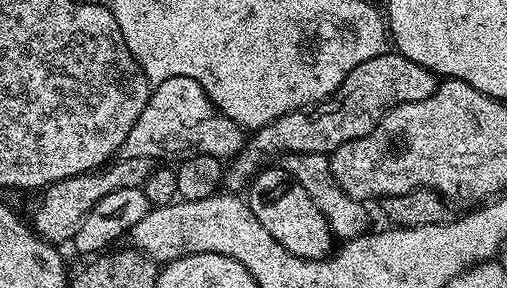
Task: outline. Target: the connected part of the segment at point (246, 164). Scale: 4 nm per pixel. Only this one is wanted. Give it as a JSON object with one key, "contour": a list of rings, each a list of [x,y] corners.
{"contour":[[[386,52],[375,56],[375,60],[363,60],[359,68],[351,68],[351,73],[332,96],[315,107],[285,113],[271,124],[261,126],[247,139],[243,149],[225,169],[224,189],[228,193],[242,193],[248,189],[254,175],[264,167],[267,156],[280,157],[284,154],[331,154],[347,140],[369,135],[381,122],[387,111],[399,104],[425,100],[434,94],[439,85],[436,75],[423,64],[407,60],[407,56],[396,52]]]}

